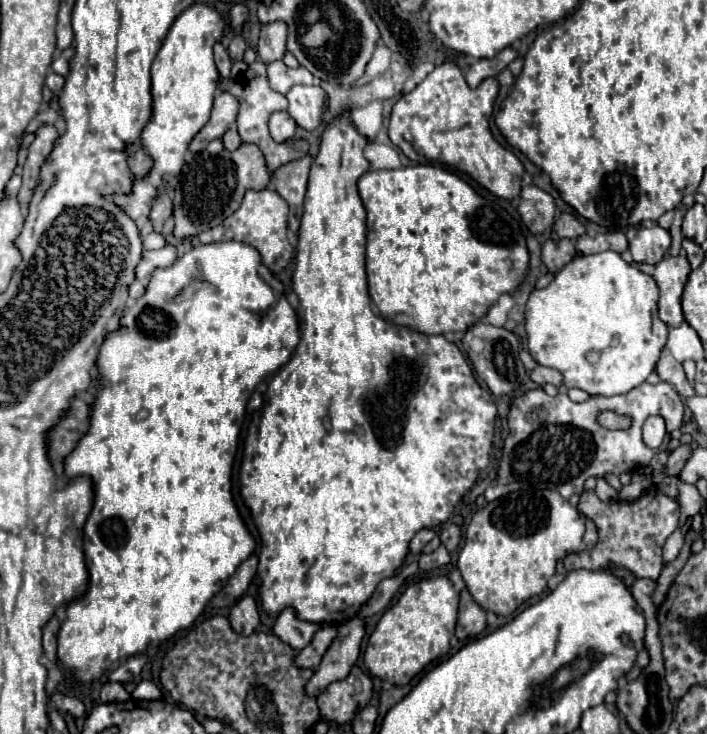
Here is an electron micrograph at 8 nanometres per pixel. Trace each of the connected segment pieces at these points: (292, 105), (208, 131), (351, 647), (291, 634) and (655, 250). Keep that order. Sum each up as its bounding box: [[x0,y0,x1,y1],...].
[[285,86,325,130],[189,92,239,152],[305,616,365,696],[273,608,321,650],[629,224,671,264]]

